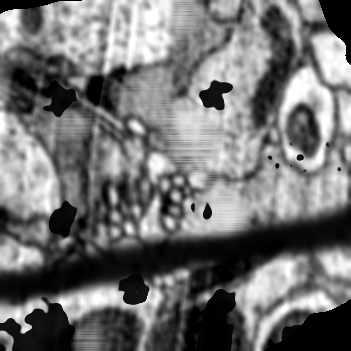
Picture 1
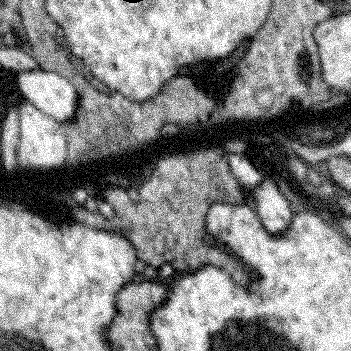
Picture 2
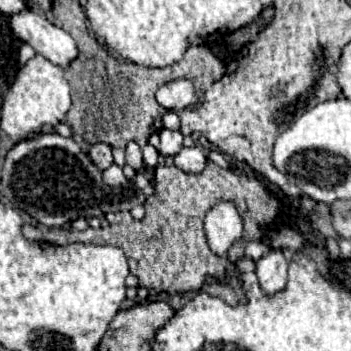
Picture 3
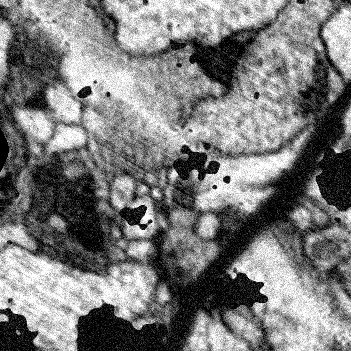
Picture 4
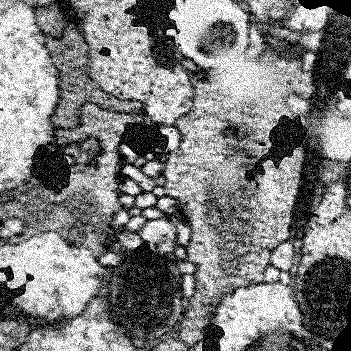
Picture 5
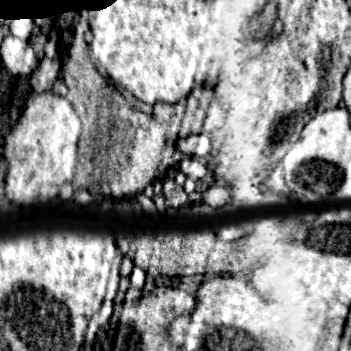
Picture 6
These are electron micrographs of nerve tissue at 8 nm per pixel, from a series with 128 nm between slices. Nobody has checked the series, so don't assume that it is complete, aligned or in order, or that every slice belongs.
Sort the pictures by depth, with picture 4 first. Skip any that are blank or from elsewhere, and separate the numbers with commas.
4, 2, 3, 6, 5, 1

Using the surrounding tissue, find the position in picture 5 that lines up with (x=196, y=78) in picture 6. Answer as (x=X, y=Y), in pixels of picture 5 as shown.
(x=49, y=112)

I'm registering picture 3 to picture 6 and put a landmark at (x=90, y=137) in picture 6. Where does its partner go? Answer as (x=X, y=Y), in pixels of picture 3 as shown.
(x=85, y=90)

